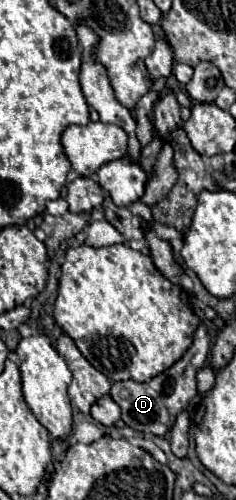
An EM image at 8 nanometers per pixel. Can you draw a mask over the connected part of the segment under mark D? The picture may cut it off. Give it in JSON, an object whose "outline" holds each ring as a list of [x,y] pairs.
{"outline":[[[198,325],[194,331],[194,341],[186,355],[174,363],[174,367],[162,371],[162,375],[156,375],[148,383],[138,383],[138,381],[118,381],[112,385],[112,399],[120,405],[122,409],[122,421],[142,433],[154,433],[164,437],[170,427],[176,421],[176,415],[188,407],[190,399],[196,395],[196,373],[208,363],[208,351],[210,351],[210,337],[206,325]]]}

